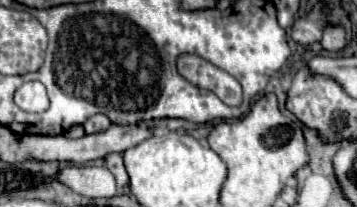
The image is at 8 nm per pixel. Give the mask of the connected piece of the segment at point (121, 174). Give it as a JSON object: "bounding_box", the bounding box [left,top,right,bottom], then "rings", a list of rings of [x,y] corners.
{"bounding_box":[106,154,128,188],"rings":[[[108,154],[106,158],[106,168],[112,172],[112,176],[116,178],[116,184],[120,188],[124,188],[128,184],[128,172],[124,168],[124,162],[122,162],[122,154]]]}

